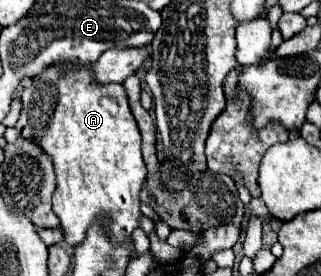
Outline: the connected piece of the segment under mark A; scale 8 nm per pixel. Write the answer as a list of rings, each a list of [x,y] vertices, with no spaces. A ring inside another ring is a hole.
[[[65,63],[51,65],[33,77],[33,85],[21,93],[23,109],[17,121],[17,131],[37,141],[51,157],[57,173],[57,189],[53,193],[53,211],[61,219],[61,229],[69,245],[79,245],[85,239],[85,231],[95,221],[97,213],[105,211],[111,217],[111,241],[121,243],[131,239],[131,231],[139,227],[139,191],[147,179],[147,169],[141,157],[141,135],[135,117],[127,103],[127,93],[123,85],[97,85],[89,65]]]

